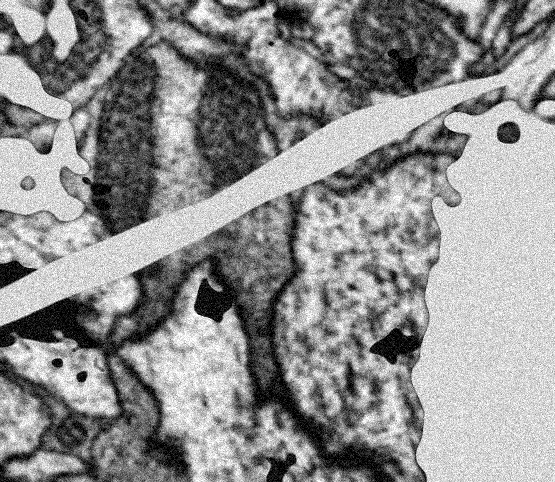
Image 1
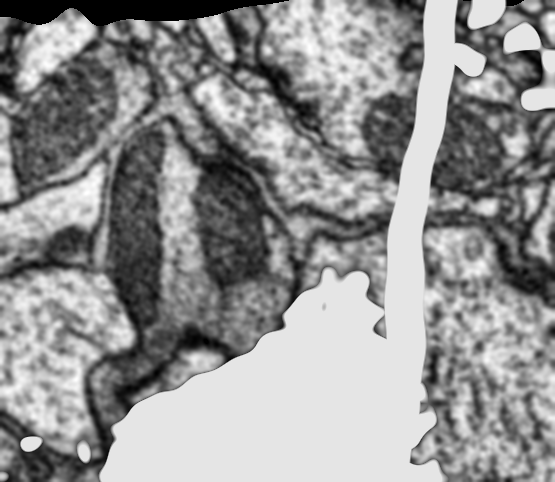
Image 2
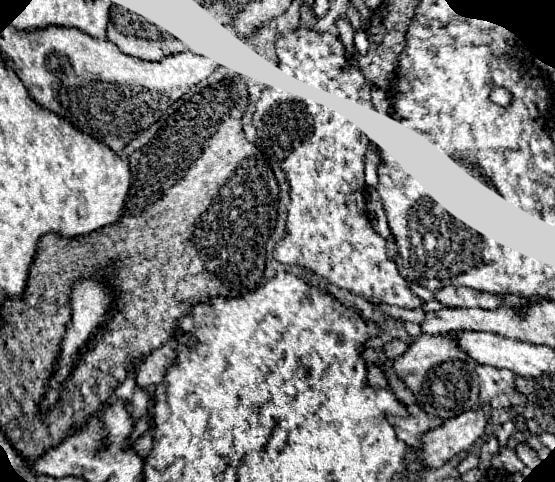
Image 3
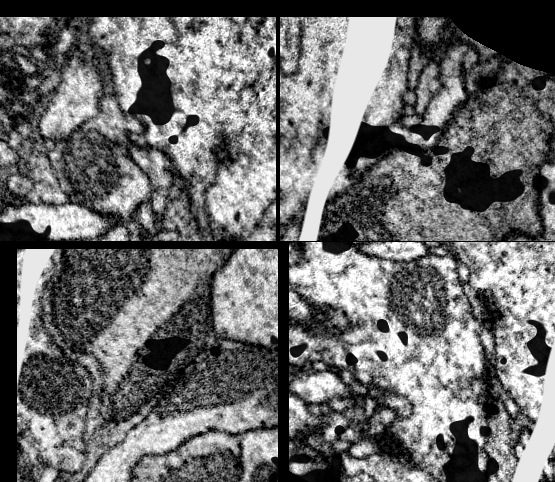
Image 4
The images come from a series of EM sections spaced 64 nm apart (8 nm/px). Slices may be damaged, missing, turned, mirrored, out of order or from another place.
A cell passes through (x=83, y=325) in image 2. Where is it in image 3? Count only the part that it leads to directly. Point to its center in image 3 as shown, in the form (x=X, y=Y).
(x=28, y=180)

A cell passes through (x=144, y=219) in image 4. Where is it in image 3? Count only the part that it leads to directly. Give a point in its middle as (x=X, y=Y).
(x=394, y=350)

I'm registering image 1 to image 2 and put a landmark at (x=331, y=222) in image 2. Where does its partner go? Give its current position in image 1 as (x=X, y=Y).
(x=329, y=189)

